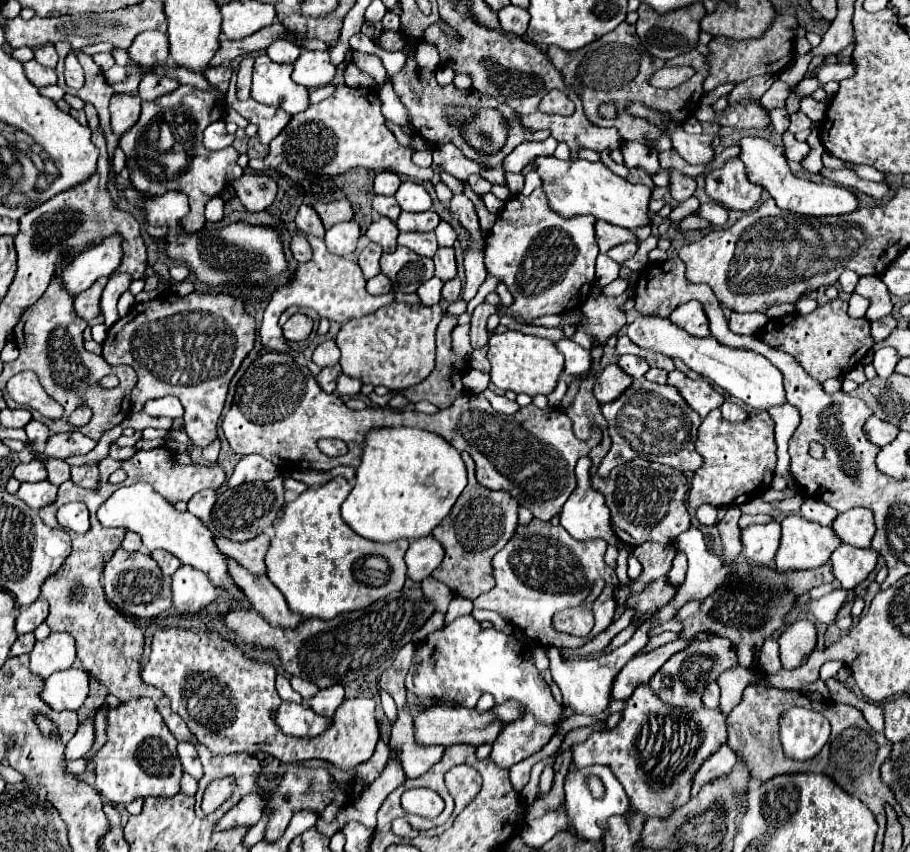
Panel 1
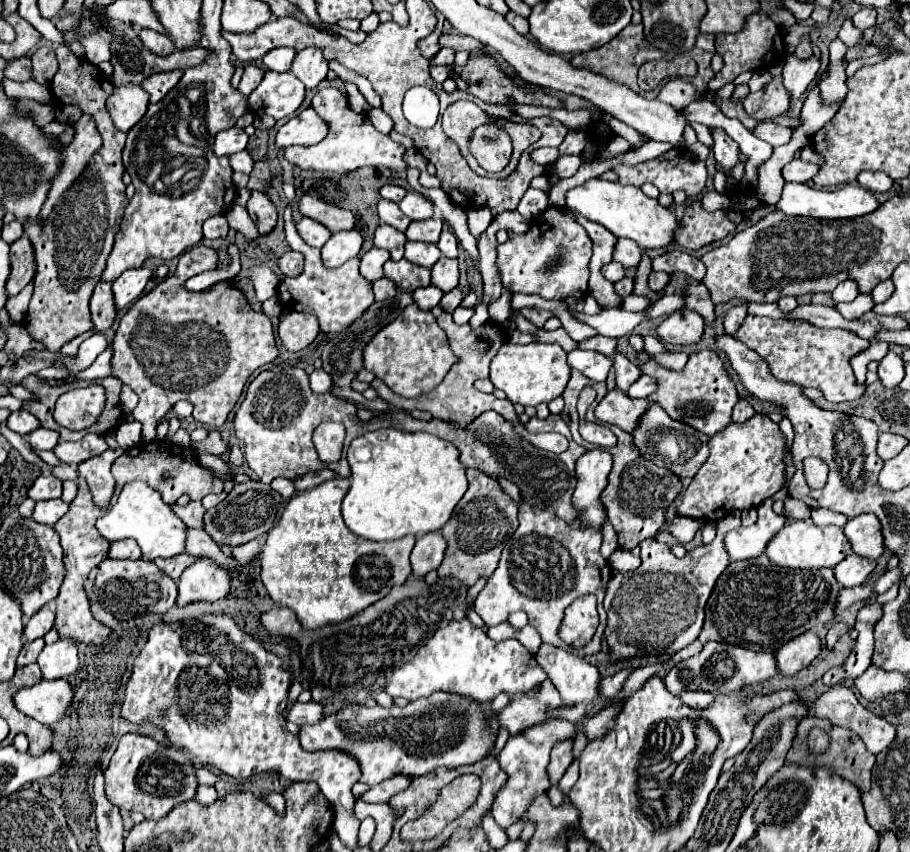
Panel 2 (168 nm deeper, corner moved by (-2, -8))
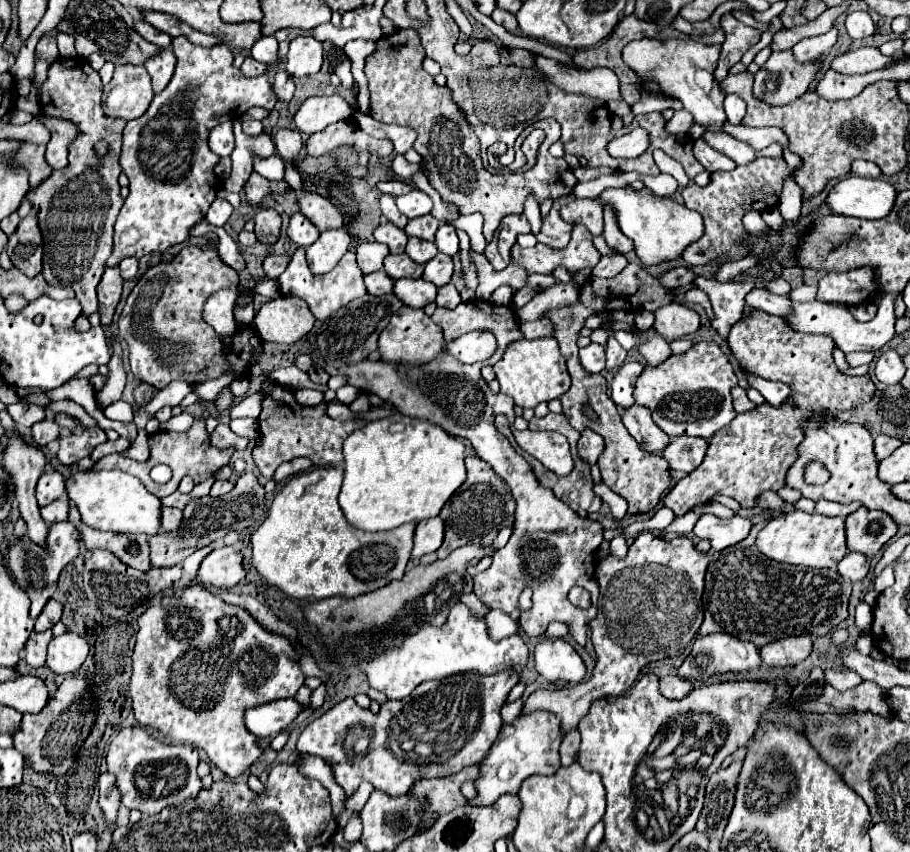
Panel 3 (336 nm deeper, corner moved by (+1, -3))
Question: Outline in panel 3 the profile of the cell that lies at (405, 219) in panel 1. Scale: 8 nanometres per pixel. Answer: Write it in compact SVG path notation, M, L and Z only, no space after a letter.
M424 215L424 217L416 217L416 219L410 219L408 225L406 225L406 233L412 237L420 237L420 239L426 239L426 241L434 241L434 235L438 231L440 223L436 217L432 215Z

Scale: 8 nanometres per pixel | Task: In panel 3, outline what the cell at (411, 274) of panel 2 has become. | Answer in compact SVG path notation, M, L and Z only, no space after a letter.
M400 253L400 255L388 255L384 259L384 271L388 273L390 279L420 279L422 277L422 271L424 271L424 265L420 263L414 263L412 259L408 259L408 255Z

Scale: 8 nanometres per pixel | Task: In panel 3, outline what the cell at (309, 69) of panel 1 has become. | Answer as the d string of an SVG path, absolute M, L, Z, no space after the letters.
M300 35L290 41L288 57L286 57L286 71L292 77L306 77L314 75L322 67L322 43L314 37Z

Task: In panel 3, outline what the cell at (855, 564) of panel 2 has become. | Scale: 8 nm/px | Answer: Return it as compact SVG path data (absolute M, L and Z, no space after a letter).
M848 553L840 563L838 563L838 573L848 579L848 581L860 581L866 577L870 569L870 563L864 555L860 553Z

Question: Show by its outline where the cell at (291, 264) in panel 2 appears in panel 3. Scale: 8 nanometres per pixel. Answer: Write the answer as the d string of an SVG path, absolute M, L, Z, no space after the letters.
M268 255L268 257L264 259L264 263L262 263L266 277L268 277L268 279L278 279L278 277L284 273L284 269L288 267L288 261L290 261L290 257Z

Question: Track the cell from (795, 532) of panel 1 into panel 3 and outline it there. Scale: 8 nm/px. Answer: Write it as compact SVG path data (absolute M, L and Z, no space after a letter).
M794 511L794 513L778 515L760 529L756 547L768 559L774 559L780 563L792 563L792 565L804 565L804 567L816 567L816 569L836 567L838 561L848 553L844 519L824 517L816 511L812 513Z

